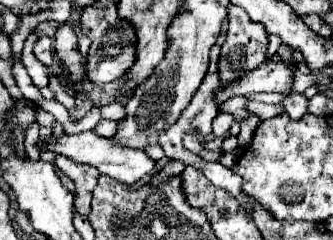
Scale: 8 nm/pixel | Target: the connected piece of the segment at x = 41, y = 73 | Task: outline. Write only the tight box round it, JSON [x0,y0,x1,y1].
[21,33,47,87]

